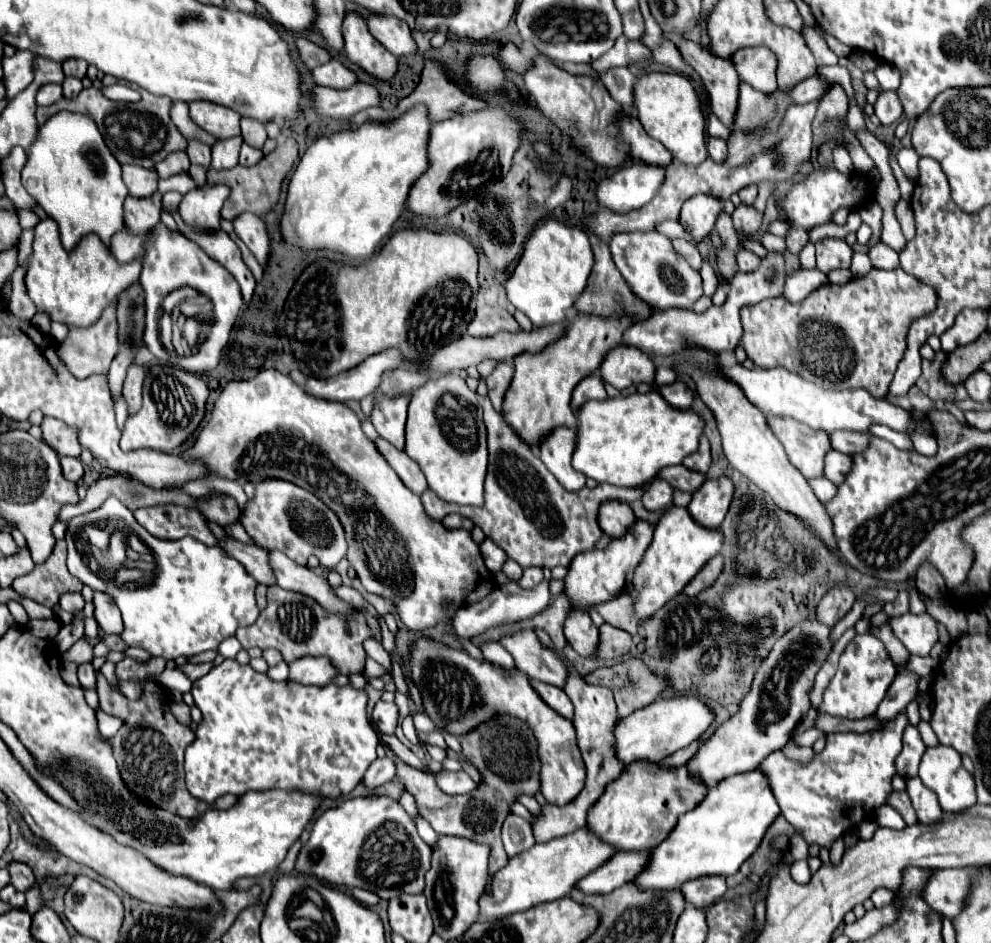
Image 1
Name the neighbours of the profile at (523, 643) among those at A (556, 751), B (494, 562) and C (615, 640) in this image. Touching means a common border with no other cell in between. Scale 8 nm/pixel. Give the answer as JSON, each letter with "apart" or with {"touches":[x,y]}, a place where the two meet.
{"A":{"touches":[523,671]},"B":"apart","C":"apart"}

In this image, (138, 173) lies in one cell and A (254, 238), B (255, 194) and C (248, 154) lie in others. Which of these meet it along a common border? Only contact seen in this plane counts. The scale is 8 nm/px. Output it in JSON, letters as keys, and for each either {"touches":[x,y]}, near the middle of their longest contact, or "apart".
{"A":"apart","B":"apart","C":"apart"}

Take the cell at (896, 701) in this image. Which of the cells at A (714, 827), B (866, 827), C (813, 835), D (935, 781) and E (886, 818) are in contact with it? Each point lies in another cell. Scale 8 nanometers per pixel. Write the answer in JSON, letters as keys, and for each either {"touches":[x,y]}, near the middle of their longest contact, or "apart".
{"A":"apart","B":"apart","C":{"touches":[894,716]},"D":"apart","E":"apart"}

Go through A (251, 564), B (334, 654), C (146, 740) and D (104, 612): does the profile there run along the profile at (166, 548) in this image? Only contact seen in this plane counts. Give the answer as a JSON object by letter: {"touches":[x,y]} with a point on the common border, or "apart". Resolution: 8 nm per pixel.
{"A":{"touches":[238,561]},"B":{"touches":[248,625]},"C":{"touches":[160,656]},"D":{"touches":[116,605]}}

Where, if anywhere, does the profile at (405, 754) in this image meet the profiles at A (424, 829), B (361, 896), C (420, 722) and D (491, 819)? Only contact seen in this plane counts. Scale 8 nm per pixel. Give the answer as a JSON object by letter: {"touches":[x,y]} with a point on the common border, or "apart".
{"A":"apart","B":"apart","C":"apart","D":{"touches":[407,762]}}

